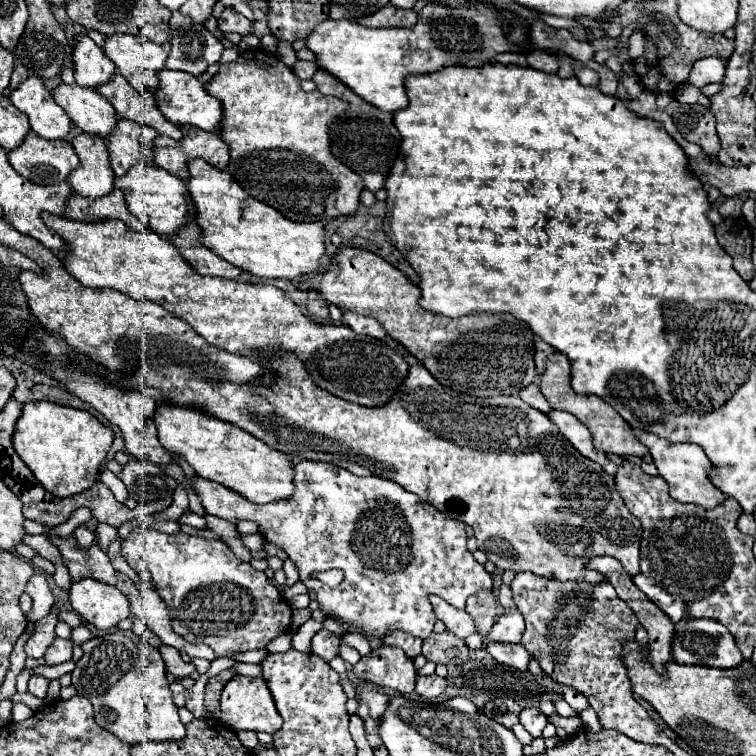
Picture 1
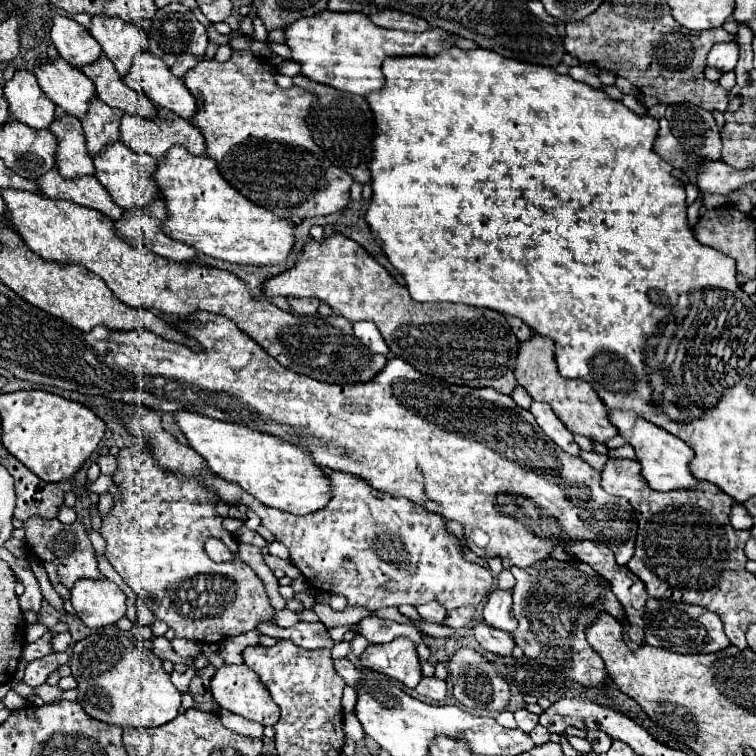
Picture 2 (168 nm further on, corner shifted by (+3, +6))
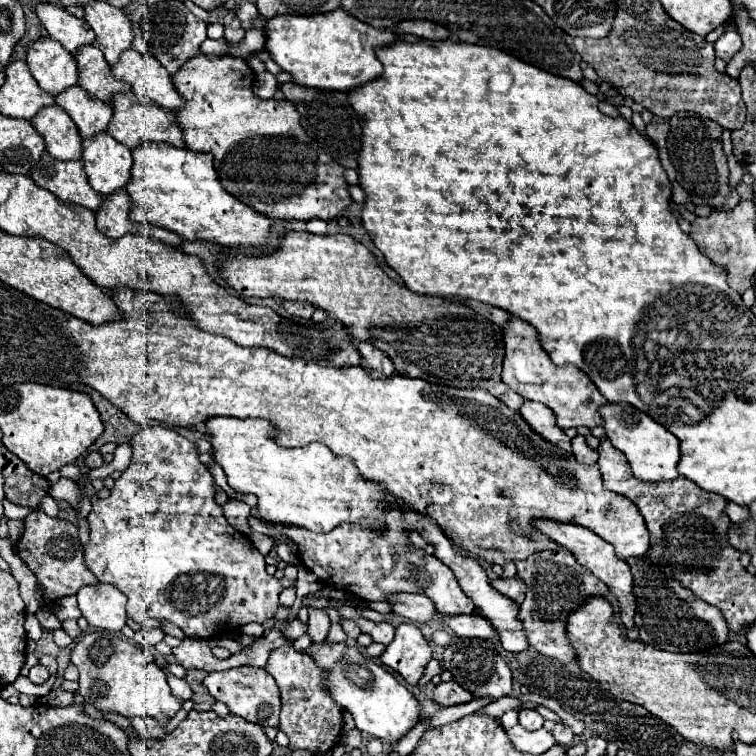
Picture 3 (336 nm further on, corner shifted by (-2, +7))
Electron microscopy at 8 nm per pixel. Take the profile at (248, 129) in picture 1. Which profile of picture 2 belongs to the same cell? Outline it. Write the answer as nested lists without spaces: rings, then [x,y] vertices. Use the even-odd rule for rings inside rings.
[[[233,50],[227,62],[201,60],[193,70],[183,76],[183,84],[197,100],[197,112],[191,122],[201,130],[205,138],[205,154],[217,162],[221,176],[253,204],[263,206],[285,220],[301,222],[313,216],[327,216],[343,210],[349,204],[349,188],[353,178],[345,170],[333,166],[321,158],[321,148],[313,142],[305,116],[313,102],[313,94],[303,88],[291,86],[283,90],[275,84],[275,70],[269,62],[257,60],[251,54]]]

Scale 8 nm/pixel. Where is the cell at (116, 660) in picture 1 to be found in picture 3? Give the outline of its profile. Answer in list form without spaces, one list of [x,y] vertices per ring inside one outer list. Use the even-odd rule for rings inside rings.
[[[96,631],[80,637],[72,649],[72,663],[80,671],[80,695],[100,711],[114,711],[126,719],[150,717],[166,725],[182,707],[172,695],[166,673],[156,665],[154,655],[120,639],[114,631]]]

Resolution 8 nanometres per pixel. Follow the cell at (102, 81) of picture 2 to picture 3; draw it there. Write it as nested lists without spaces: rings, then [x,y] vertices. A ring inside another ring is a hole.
[[[86,45],[74,57],[80,71],[80,87],[84,87],[88,93],[98,97],[100,101],[112,103],[110,99],[116,93],[120,91],[128,93],[132,89],[130,85],[126,85],[124,81],[118,81],[112,75],[108,61],[104,59],[104,53],[98,47]]]

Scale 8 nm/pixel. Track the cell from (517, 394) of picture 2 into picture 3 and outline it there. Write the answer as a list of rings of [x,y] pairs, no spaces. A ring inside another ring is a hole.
[[[508,389],[500,399],[502,399],[510,409],[514,409],[514,411],[518,411],[518,409],[524,405],[524,401],[526,401],[524,397],[520,397],[520,395],[518,395],[516,391],[512,391],[512,389]]]

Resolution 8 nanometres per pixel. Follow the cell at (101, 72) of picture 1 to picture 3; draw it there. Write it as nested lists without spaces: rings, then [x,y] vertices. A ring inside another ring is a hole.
[[[42,3],[38,5],[38,17],[50,37],[58,41],[68,53],[76,53],[80,47],[94,43],[94,31],[84,19],[78,19],[64,11],[60,5]]]

